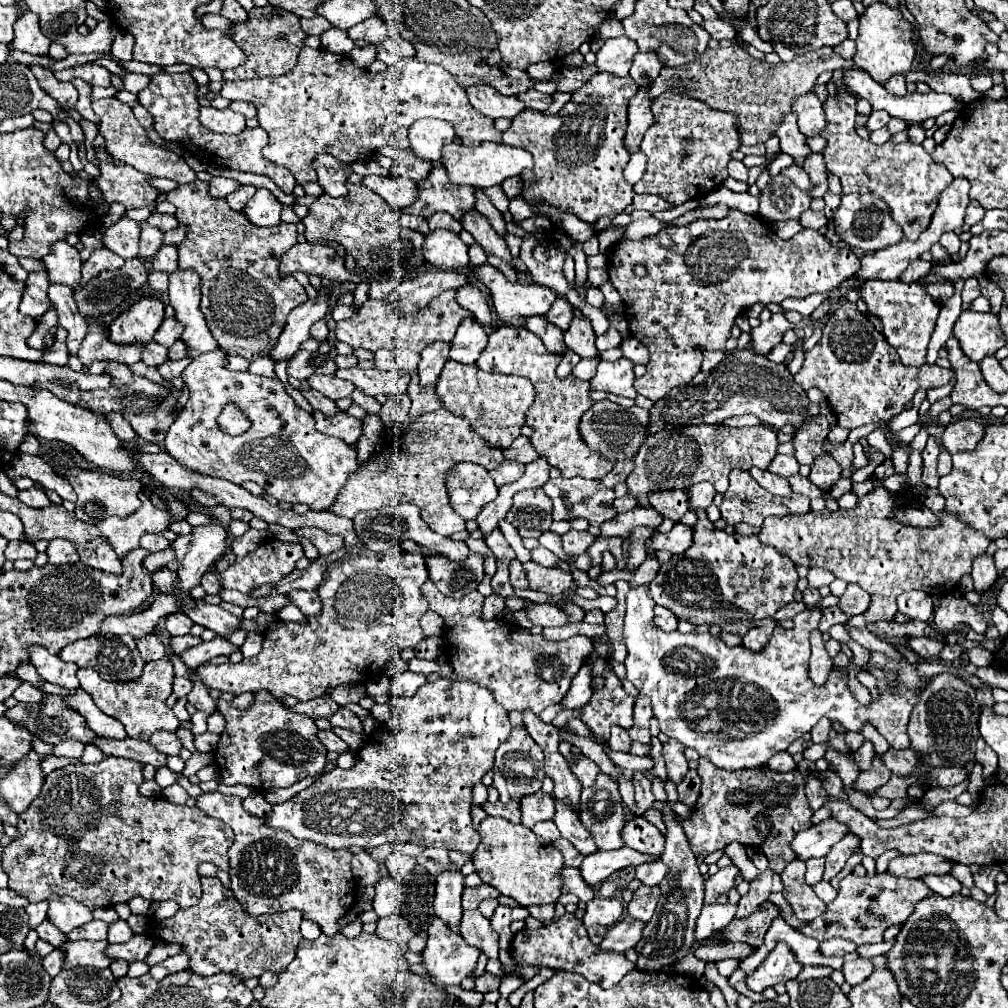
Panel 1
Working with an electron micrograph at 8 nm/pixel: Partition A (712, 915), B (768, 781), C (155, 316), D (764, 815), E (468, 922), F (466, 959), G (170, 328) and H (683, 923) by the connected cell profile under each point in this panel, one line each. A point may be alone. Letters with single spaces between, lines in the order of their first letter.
A
B D
C
E
F
G
H

